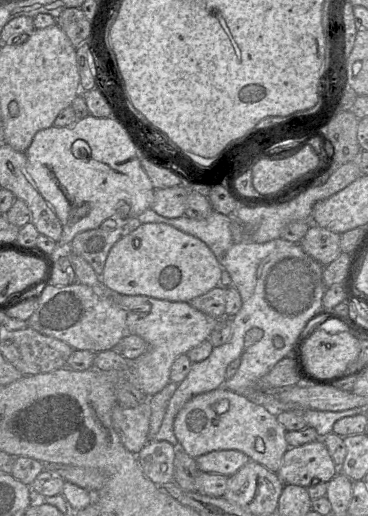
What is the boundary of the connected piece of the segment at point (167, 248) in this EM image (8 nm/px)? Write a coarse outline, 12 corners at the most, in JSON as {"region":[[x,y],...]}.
{"region":[[144,223],[110,249],[111,290],[190,302],[220,285],[199,238]]}

